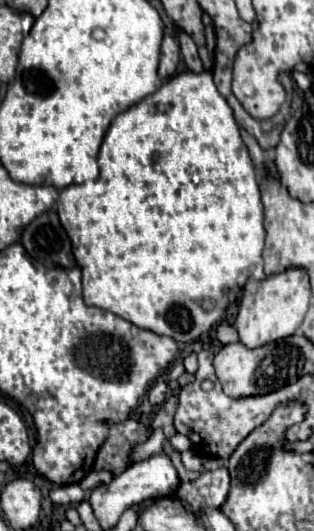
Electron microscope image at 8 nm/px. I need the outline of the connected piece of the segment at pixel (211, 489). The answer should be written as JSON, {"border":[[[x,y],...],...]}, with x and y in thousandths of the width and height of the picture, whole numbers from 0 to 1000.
{"border":[[[701,879],[688,887],[650,887],[624,906],[611,906],[611,921],[624,925],[624,959],[701,955],[732,921],[726,883]]]}

